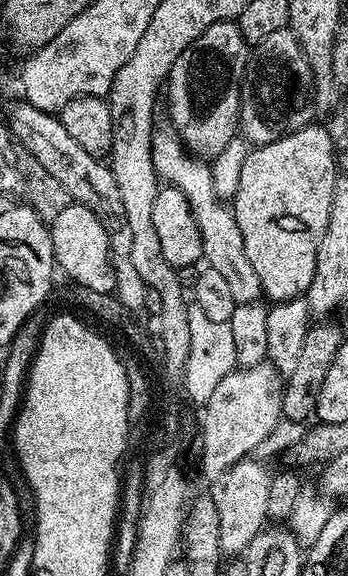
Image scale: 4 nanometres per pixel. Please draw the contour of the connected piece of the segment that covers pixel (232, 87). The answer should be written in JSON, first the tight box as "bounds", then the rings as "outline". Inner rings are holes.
{"bounds":[167,21,251,160],"outline":[[[236,21],[216,22],[215,24],[211,24],[211,28],[207,28],[207,32],[203,32],[203,36],[199,36],[199,40],[195,40],[193,46],[188,46],[183,52],[183,56],[179,56],[179,60],[175,60],[175,64],[171,68],[171,72],[167,79],[167,94],[169,90],[169,118],[173,121],[173,123],[171,123],[171,129],[173,133],[180,138],[181,145],[184,146],[190,154],[201,160],[212,160],[216,158],[230,140],[238,137],[239,119],[241,116],[241,84],[245,81],[245,70],[249,67],[250,53],[251,47],[249,43],[246,42],[241,29],[237,27]]]}

